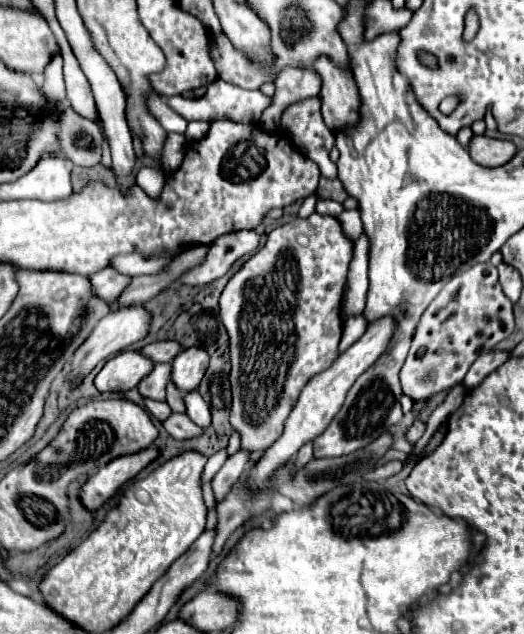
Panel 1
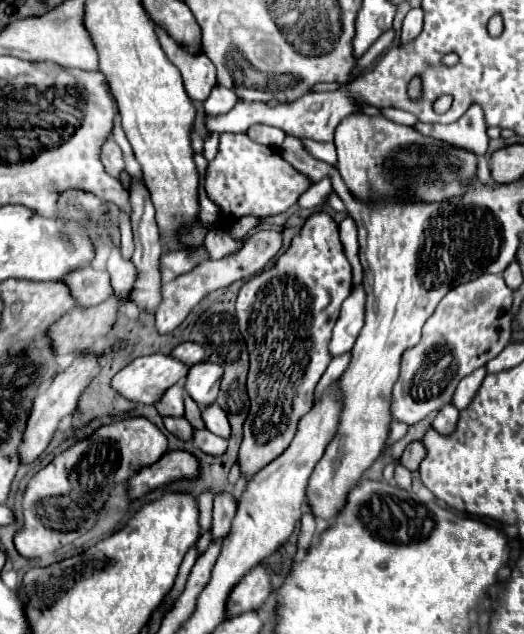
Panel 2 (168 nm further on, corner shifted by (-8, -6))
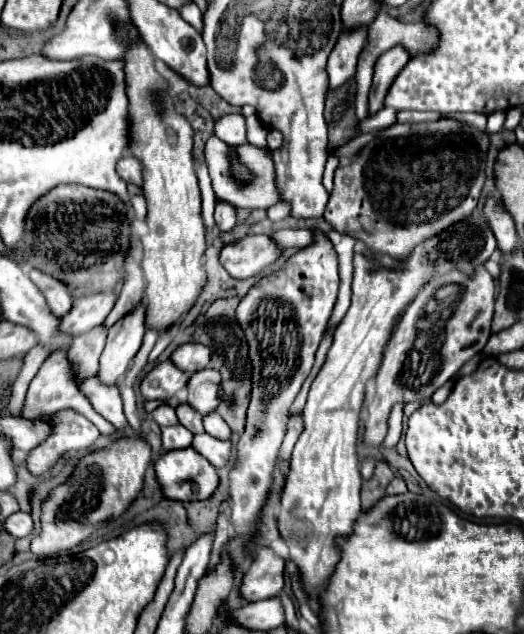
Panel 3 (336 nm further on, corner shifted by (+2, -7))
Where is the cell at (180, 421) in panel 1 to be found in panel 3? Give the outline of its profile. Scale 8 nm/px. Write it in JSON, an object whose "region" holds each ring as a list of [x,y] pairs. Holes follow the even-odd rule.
{"region":[[[198,434],[192,440],[192,448],[196,448],[196,452],[200,452],[214,468],[220,468],[228,462],[230,458],[230,442],[226,440],[216,440],[208,434]]]}

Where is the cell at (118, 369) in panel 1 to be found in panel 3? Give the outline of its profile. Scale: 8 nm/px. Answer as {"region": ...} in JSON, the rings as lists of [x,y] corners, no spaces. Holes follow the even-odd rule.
{"region":[[[170,360],[156,364],[142,380],[140,394],[144,400],[168,400],[188,382],[190,374],[178,370]]]}

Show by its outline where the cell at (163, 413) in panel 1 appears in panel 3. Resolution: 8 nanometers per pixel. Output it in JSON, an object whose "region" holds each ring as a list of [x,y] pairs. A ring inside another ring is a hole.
{"region":[[[182,424],[162,428],[162,446],[164,450],[178,450],[178,448],[188,448],[192,444],[192,432],[186,430]]]}

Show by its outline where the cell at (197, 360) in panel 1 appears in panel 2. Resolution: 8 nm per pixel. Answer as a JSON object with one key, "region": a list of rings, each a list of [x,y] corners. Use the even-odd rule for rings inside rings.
{"region":[[[204,361],[200,365],[190,367],[184,389],[200,407],[208,407],[216,401],[220,379],[222,379],[222,367],[216,363]]]}

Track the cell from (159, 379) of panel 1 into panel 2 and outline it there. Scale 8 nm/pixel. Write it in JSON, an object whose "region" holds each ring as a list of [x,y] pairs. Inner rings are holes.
{"region":[[[170,387],[170,391],[166,391],[166,395],[162,395],[162,399],[156,403],[156,409],[162,417],[184,417],[184,387]]]}

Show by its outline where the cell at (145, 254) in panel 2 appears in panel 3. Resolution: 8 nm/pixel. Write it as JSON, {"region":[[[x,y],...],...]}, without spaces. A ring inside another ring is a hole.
{"region":[[[140,300],[124,318],[120,318],[108,332],[106,348],[100,356],[100,380],[104,384],[116,384],[120,376],[130,368],[132,358],[140,350],[146,330],[146,304]]]}

